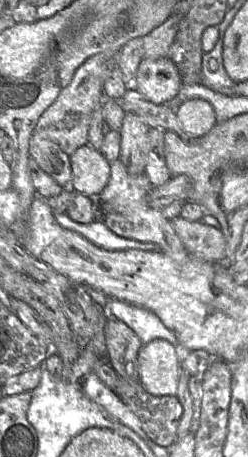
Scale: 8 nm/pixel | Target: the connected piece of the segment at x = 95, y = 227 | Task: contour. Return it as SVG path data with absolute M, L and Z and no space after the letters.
M56 213L57 222L70 231L76 232L98 247L109 251L124 251L138 249L143 251L158 251L159 246L152 242L141 242L127 239L111 231L103 220L81 224L72 220L67 213Z

